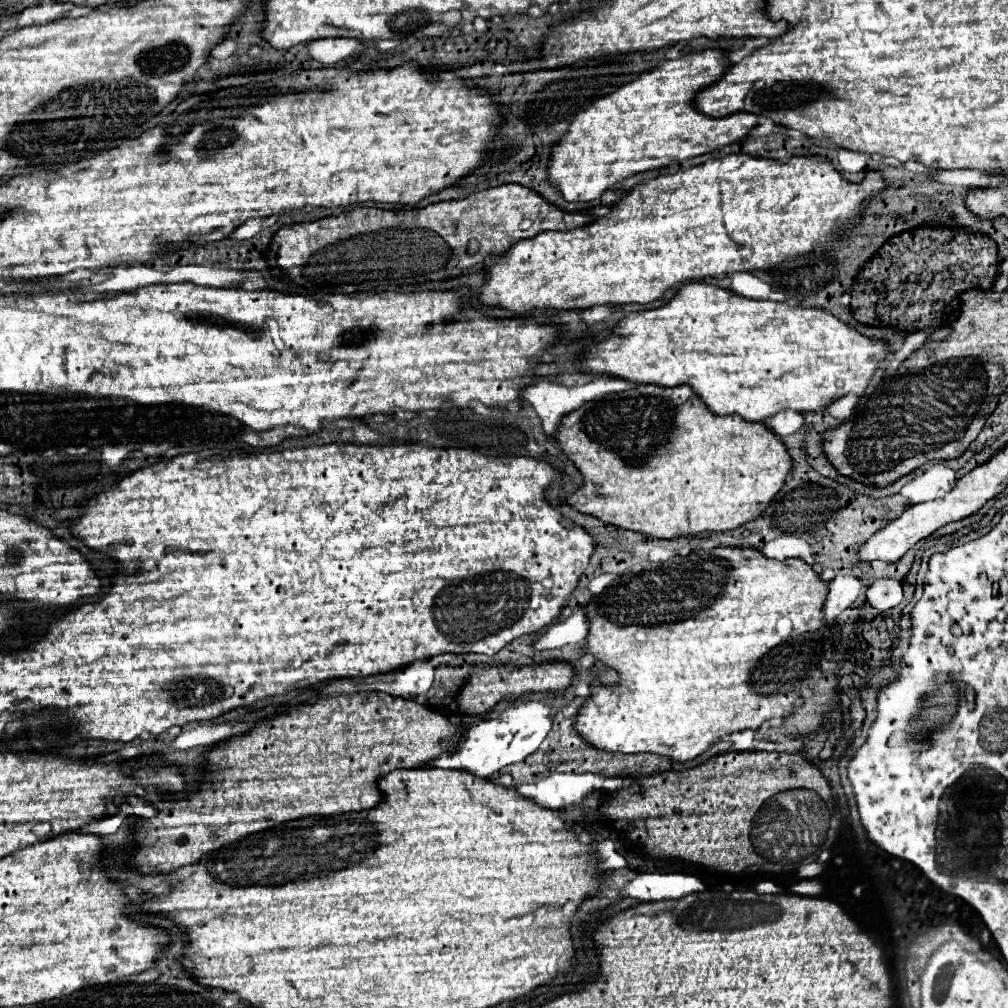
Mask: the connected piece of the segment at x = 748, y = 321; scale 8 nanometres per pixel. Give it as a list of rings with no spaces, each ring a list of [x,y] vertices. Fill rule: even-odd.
[[[688,283],[670,303],[622,319],[606,341],[594,345],[586,353],[582,369],[664,387],[686,383],[716,415],[740,415],[742,419],[756,423],[766,421],[784,409],[802,413],[824,411],[832,401],[848,393],[862,395],[864,387],[888,355],[888,341],[858,333],[826,309],[756,301],[716,285]]]

